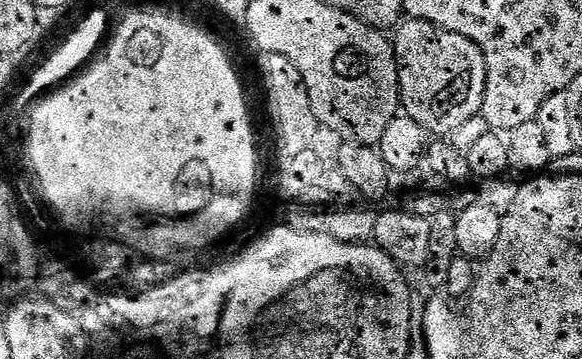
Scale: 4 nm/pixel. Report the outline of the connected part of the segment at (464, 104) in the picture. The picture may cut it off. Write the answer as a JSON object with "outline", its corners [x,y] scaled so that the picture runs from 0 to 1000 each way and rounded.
{"outline":[[[691,53],[680,70],[680,89],[674,117],[682,156],[687,298],[694,320],[713,329],[713,340],[720,340],[737,373],[778,368],[804,334],[818,337],[826,320],[837,217],[826,131],[796,95],[732,56]]]}

